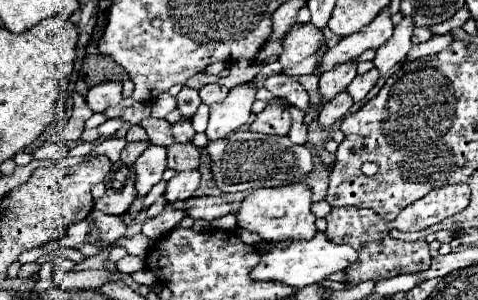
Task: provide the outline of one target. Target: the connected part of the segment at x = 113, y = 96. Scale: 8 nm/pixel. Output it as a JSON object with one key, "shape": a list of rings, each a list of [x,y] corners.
{"shape":[[[105,81],[105,83],[99,83],[95,87],[89,89],[87,93],[87,105],[95,111],[95,113],[101,113],[105,111],[107,107],[115,107],[121,103],[123,95],[121,95],[121,83],[119,81]]]}

